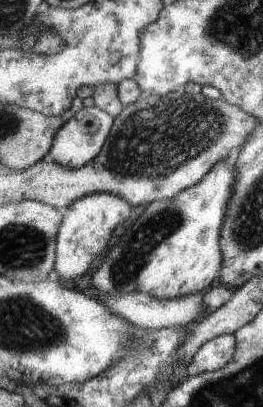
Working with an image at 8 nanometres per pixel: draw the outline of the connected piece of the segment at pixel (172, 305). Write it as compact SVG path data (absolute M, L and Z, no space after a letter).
M138 291L127 295L100 295L100 300L104 301L116 314L127 318L131 323L144 329L167 329L188 327L197 322L197 318L205 314L207 302L205 292L191 294L175 299L159 299L150 294Z

